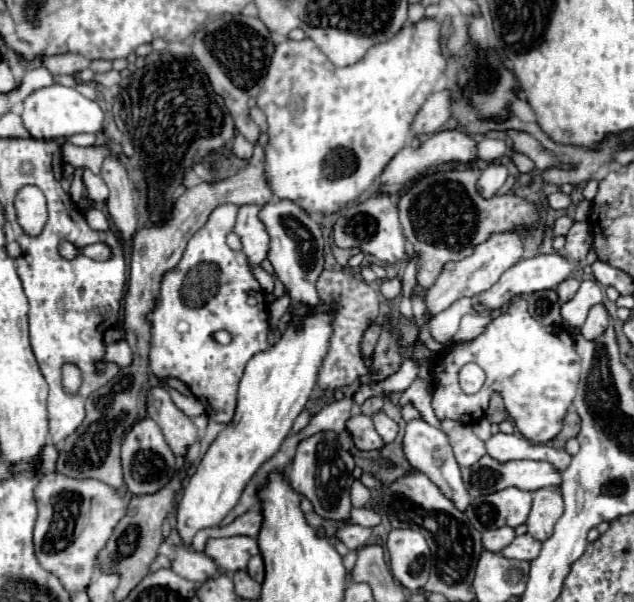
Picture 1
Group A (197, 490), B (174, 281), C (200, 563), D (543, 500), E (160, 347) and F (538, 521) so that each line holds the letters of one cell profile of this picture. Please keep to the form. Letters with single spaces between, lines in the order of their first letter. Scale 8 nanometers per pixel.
A
B E
C
D F

